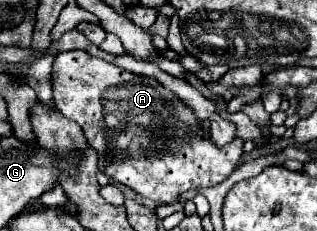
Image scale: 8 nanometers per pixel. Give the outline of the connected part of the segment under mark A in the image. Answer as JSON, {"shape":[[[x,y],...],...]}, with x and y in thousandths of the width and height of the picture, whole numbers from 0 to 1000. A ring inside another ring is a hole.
{"shape":[[[218,216],[180,234],[167,268],[161,355],[174,468],[205,511],[237,519],[262,554],[274,615],[312,667],[325,667],[325,632],[363,632],[363,649],[394,649],[394,667],[413,667],[413,701],[369,701],[369,719],[338,719],[338,736],[325,745],[369,788],[420,814],[451,857],[489,866],[495,883],[539,883],[603,814],[659,814],[703,788],[729,762],[754,675],[767,667],[767,606],[741,606],[716,641],[685,641],[666,606],[640,597],[628,545],[634,519],[621,519],[615,494],[590,459],[577,459],[565,424],[552,424],[552,407],[514,390],[514,372],[502,372],[502,355],[489,355],[483,338],[413,320],[338,260],[287,242],[268,216]]]}

